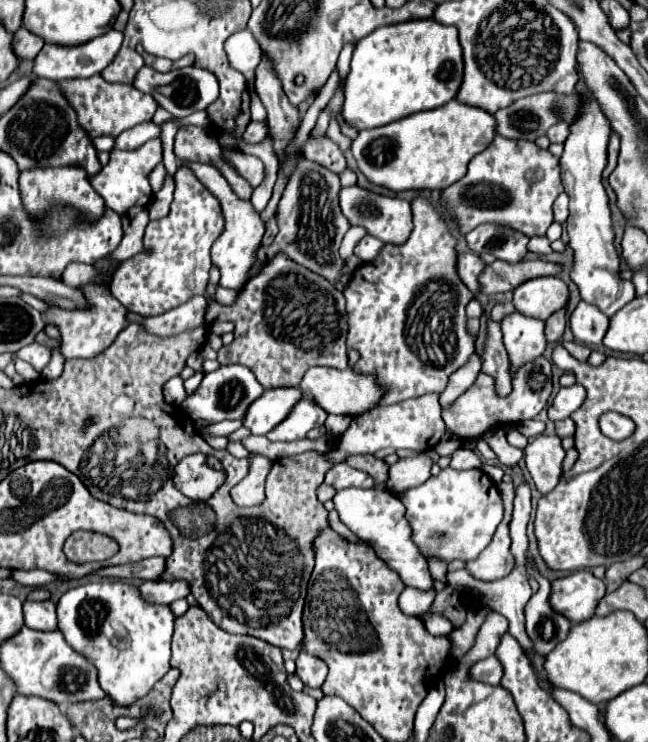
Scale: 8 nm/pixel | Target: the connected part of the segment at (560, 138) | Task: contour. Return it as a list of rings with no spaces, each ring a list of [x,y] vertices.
[[[556,122],[556,126],[552,126],[552,130],[548,130],[548,140],[550,142],[564,142],[568,138],[568,124],[566,122]]]

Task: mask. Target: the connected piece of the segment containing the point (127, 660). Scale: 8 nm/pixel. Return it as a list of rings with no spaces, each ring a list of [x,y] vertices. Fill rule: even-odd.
[[[90,582],[70,588],[58,602],[58,630],[78,654],[84,654],[88,662],[96,666],[100,688],[106,690],[106,696],[120,706],[140,700],[152,690],[154,682],[158,682],[160,676],[170,670],[168,652],[174,630],[174,614],[168,606],[144,602],[136,586],[124,582]]]

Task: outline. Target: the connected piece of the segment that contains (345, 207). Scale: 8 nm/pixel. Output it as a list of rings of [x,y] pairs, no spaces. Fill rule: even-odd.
[[[350,186],[350,188],[340,190],[340,208],[342,208],[344,216],[350,220],[350,224],[366,228],[370,236],[376,236],[386,244],[400,246],[408,240],[408,234],[412,232],[412,208],[406,200],[386,198],[386,196],[368,192],[364,188]]]

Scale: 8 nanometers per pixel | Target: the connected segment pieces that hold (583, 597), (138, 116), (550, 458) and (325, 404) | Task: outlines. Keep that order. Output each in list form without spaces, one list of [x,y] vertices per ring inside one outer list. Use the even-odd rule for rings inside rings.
[[[580,570],[552,582],[550,602],[570,622],[584,622],[594,616],[594,608],[604,596],[604,582],[592,572]]]
[[[100,74],[92,78],[76,78],[76,80],[64,80],[58,84],[64,98],[70,102],[70,106],[76,110],[80,128],[90,136],[118,136],[120,132],[138,126],[142,122],[152,120],[156,110],[156,100],[150,94],[144,94],[136,90],[132,84],[110,84]]]
[[[540,434],[528,442],[524,448],[524,462],[538,492],[548,494],[558,484],[564,456],[566,452],[562,450],[558,436]]]
[[[314,366],[310,370],[306,370],[302,382],[300,382],[300,390],[308,392],[314,396],[314,400],[330,414],[342,414],[342,416],[358,416],[364,414],[366,410],[374,408],[376,402],[382,396],[380,386],[376,386],[376,382],[372,380],[372,376],[362,376],[352,372],[352,368],[346,370],[336,370],[336,368],[326,368],[326,366]]]

